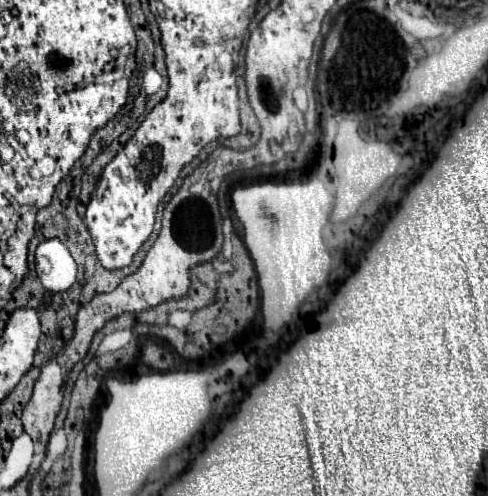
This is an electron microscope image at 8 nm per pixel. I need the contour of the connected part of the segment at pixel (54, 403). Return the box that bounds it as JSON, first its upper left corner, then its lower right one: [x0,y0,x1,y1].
[23,359,63,465]

